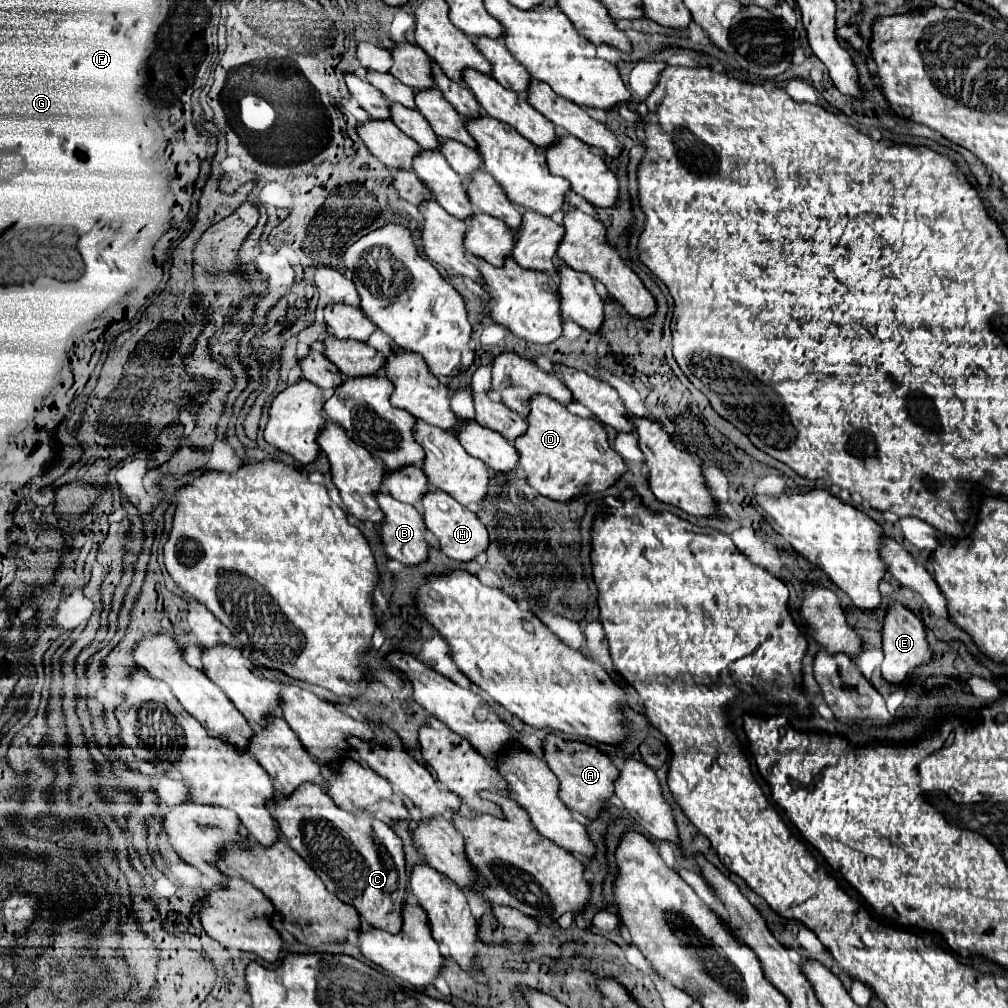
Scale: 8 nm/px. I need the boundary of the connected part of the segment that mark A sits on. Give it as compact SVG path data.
M551 736L545 742L545 762L553 770L553 774L561 782L561 800L565 806L573 812L583 814L589 820L599 818L601 810L607 806L609 798L615 794L613 784L619 778L619 770L613 766L607 754L603 754L597 746L581 744L581 742L569 742L557 736Z

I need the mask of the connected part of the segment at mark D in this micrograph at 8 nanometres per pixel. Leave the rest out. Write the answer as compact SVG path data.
M549 396L531 398L529 406L529 428L523 438L515 440L515 448L521 454L519 466L527 472L529 486L533 486L541 496L569 502L585 494L607 490L627 472L625 460L609 446L601 422L579 418Z

